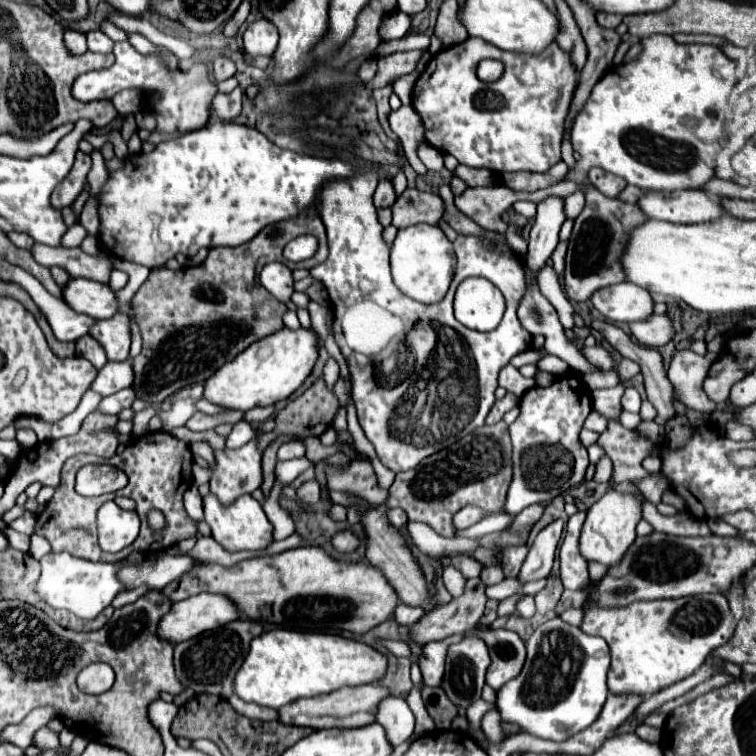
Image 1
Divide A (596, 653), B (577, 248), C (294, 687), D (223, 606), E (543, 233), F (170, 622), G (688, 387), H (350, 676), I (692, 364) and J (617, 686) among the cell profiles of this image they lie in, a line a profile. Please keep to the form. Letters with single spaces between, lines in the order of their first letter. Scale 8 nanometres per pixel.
A
B
C H
D F
E
G I
J

